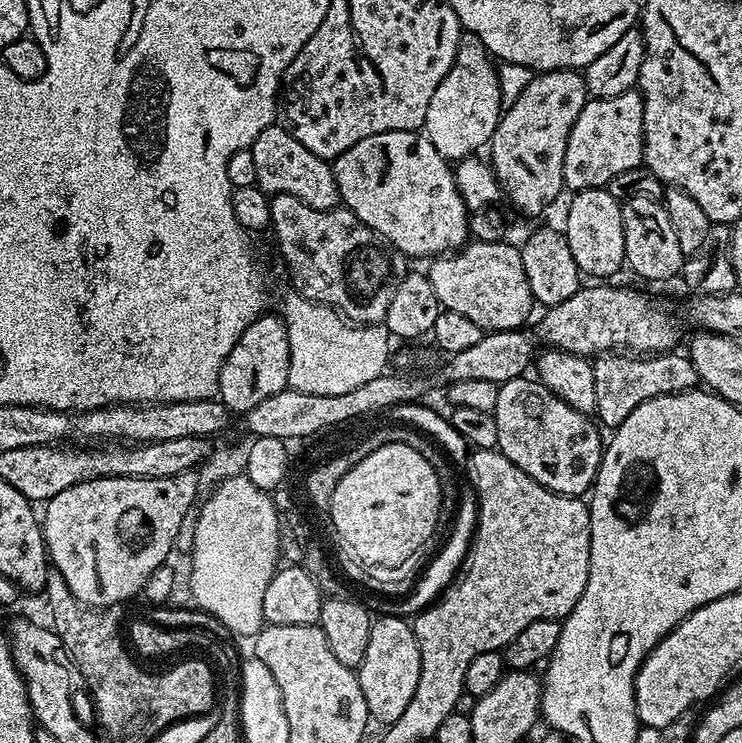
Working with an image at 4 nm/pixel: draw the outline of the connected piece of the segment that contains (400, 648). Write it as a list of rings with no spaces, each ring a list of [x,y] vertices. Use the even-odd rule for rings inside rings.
[[[384,614],[373,619],[366,658],[362,658],[358,669],[362,698],[366,698],[369,717],[373,721],[381,720],[384,726],[402,718],[406,706],[410,706],[410,698],[414,698],[419,673],[420,651],[412,624],[403,615]]]

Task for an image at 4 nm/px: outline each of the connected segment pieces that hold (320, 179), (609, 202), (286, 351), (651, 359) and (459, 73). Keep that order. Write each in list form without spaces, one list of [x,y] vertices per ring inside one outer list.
[[[273,122],[266,130],[262,130],[262,134],[258,134],[258,138],[254,138],[250,151],[254,154],[255,186],[261,191],[272,196],[290,194],[294,198],[306,202],[306,206],[310,206],[314,210],[341,207],[338,182],[334,178],[331,163],[323,160],[318,154],[310,154],[310,150],[306,150],[306,146],[302,146],[302,142],[298,142],[298,138],[294,138],[294,134],[290,134],[287,128],[279,123]]]
[[[607,187],[587,188],[575,193],[568,204],[568,217],[562,225],[562,233],[568,240],[574,262],[585,277],[612,278],[616,271],[625,267],[624,239],[622,238],[621,201],[609,194]]]
[[[265,314],[259,316],[234,342],[230,354],[220,371],[218,399],[225,404],[229,413],[243,414],[249,412],[258,402],[270,398],[270,394],[278,394],[289,387],[290,374],[290,342],[288,331],[279,315]]]
[[[679,351],[661,352],[659,354],[601,354],[595,357],[594,391],[598,402],[595,415],[605,429],[614,430],[642,402],[650,402],[650,398],[672,396],[676,392],[693,391],[701,383],[698,370],[694,370],[694,362],[687,354]]]
[[[463,31],[459,38],[455,62],[447,72],[446,78],[438,84],[434,97],[430,98],[426,122],[423,127],[425,136],[444,159],[450,162],[467,159],[481,151],[482,146],[487,147],[491,143],[493,132],[497,128],[503,109],[497,67],[492,61],[485,43],[473,32]]]

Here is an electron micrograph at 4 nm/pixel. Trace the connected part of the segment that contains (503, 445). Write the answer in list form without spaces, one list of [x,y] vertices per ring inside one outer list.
[[[528,379],[511,380],[500,385],[494,413],[498,428],[496,448],[510,458],[514,466],[530,474],[530,478],[551,492],[583,497],[595,484],[596,472],[600,468],[601,429],[591,415],[562,402],[562,398],[555,396],[539,379]]]

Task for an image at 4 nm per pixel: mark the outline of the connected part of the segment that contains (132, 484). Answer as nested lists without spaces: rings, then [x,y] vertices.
[[[188,471],[166,478],[106,476],[70,486],[47,500],[42,508],[44,547],[48,549],[51,567],[62,574],[70,594],[74,594],[78,602],[89,608],[112,610],[117,607],[115,604],[143,593],[146,578],[150,578],[158,566],[169,563],[168,555],[180,536],[180,527],[201,495],[196,475],[195,471]]]

